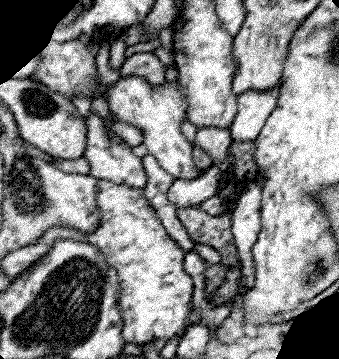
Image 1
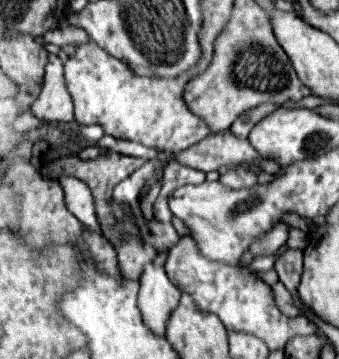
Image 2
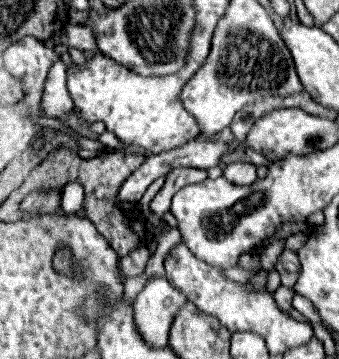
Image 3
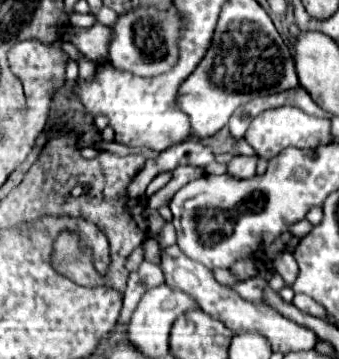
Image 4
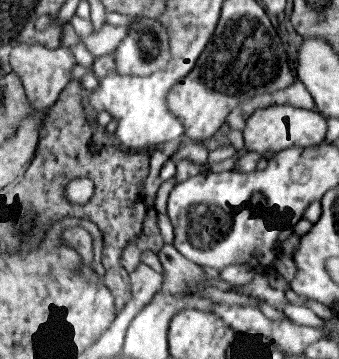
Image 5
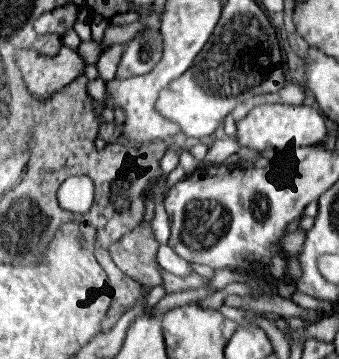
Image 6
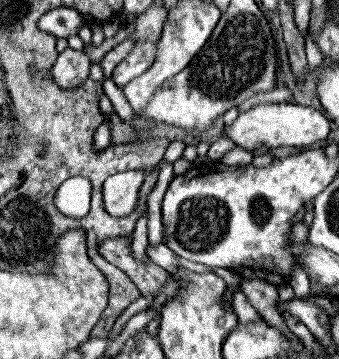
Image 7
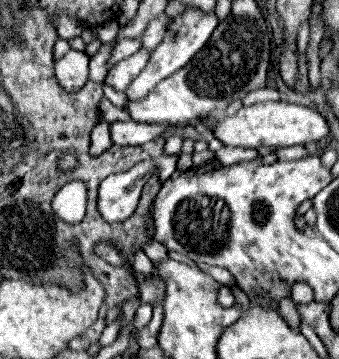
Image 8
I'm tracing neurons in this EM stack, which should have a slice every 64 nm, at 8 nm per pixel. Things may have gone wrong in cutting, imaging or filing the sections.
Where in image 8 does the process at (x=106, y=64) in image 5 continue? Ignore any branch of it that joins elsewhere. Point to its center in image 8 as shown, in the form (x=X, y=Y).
(x=125, y=48)

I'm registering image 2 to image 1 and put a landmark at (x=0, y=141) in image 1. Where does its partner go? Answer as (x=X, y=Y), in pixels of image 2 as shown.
(x=318, y=89)

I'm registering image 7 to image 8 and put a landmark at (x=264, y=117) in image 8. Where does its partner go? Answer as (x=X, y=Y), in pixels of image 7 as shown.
(x=264, y=117)

